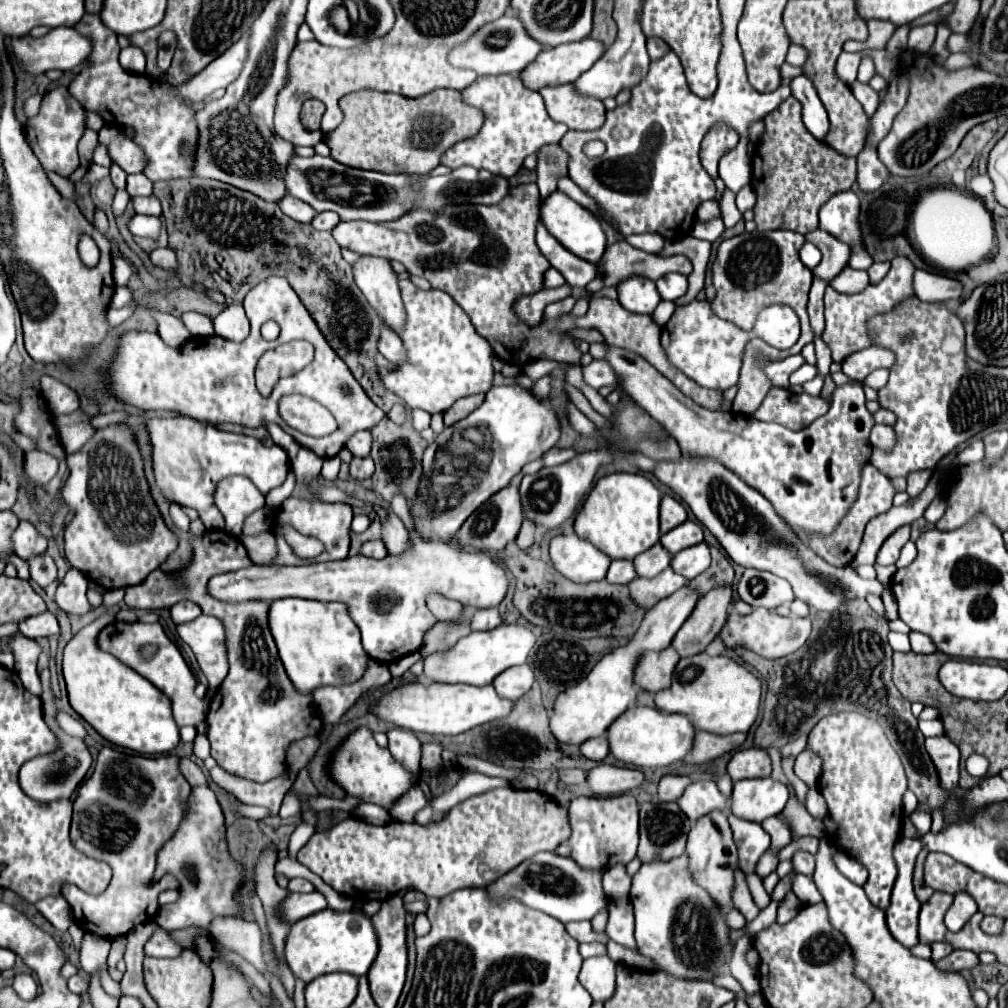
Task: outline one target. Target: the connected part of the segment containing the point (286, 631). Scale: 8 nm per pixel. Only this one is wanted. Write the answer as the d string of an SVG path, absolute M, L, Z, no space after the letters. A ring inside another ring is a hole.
M282 598L270 604L268 620L280 660L298 692L312 694L320 686L344 686L364 676L370 658L360 644L360 630L344 602Z

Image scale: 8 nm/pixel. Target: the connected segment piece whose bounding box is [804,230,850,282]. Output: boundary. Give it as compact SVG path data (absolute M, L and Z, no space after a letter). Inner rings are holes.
M812 230L804 238L807 242L818 246L822 256L824 256L822 262L812 270L814 276L820 276L820 280L832 282L848 266L850 248L846 244L842 244L840 240L836 240L834 236L826 234L824 230Z

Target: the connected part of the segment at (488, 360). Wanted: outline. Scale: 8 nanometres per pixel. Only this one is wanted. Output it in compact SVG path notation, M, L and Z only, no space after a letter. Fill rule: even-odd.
M400 280L406 322L400 340L406 350L404 364L394 370L380 366L380 384L396 394L408 408L422 408L430 414L446 412L458 398L486 394L494 380L494 350L484 340L464 310L442 290L420 290L410 280Z

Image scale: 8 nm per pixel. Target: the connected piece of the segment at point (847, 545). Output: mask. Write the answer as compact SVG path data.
M866 464L862 468L862 480L860 480L860 492L856 498L856 504L852 504L852 508L846 512L844 520L840 520L840 526L836 526L836 532L832 532L830 536L820 536L820 534L808 534L808 546L812 546L812 550L824 558L828 564L834 566L846 566L852 562L854 554L858 552L862 534L864 534L864 526L868 524L870 518L884 514L892 508L892 498L894 498L896 490L892 486L892 480L888 476L884 476L882 472L878 472L872 464Z

